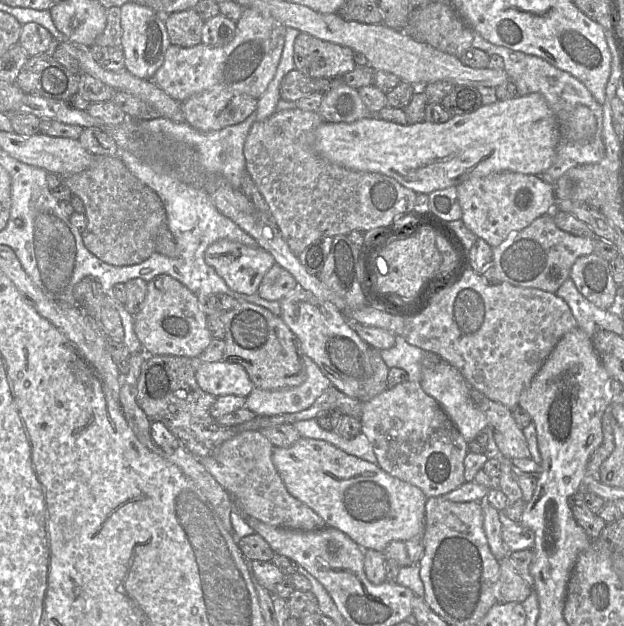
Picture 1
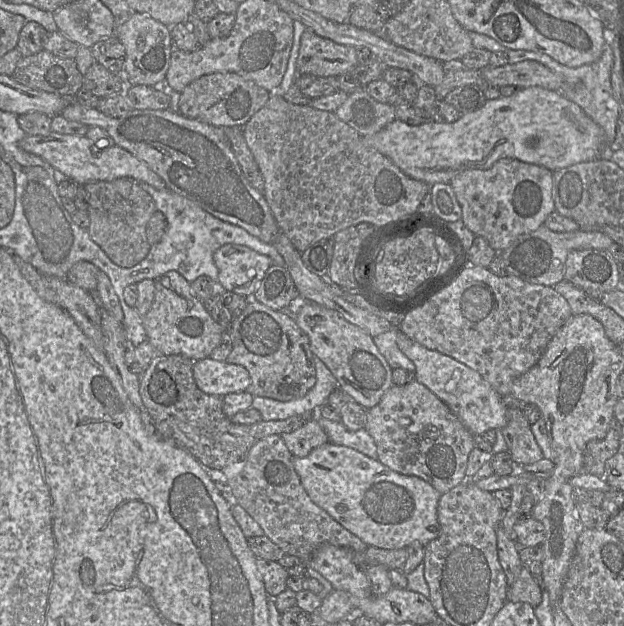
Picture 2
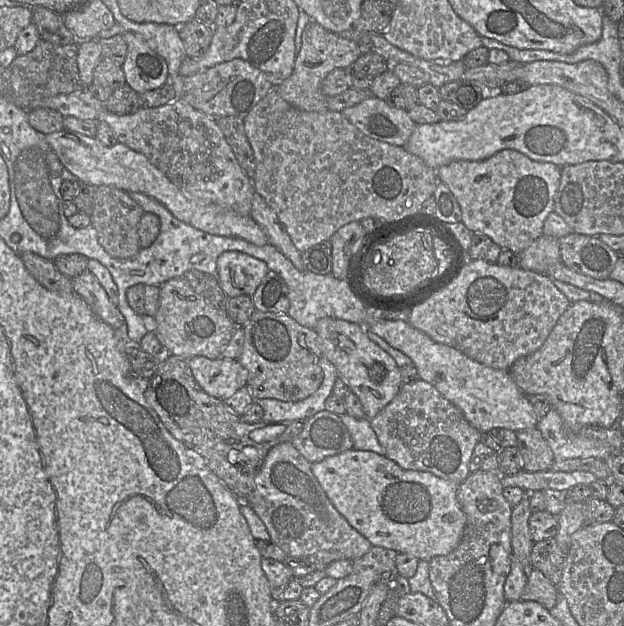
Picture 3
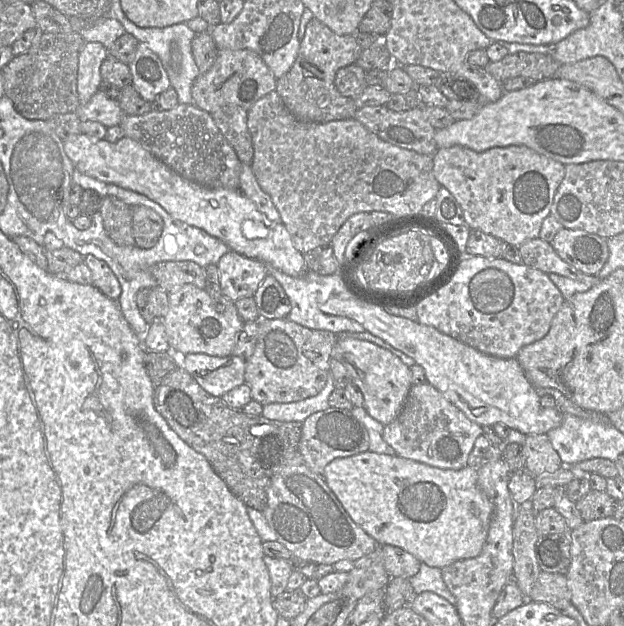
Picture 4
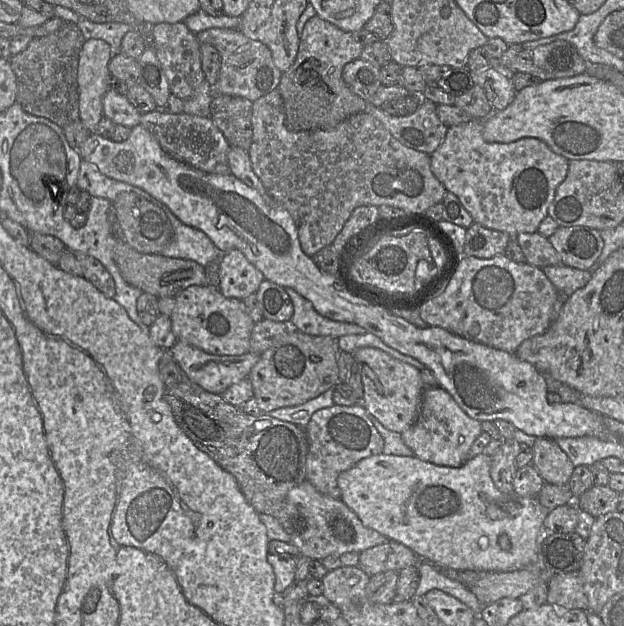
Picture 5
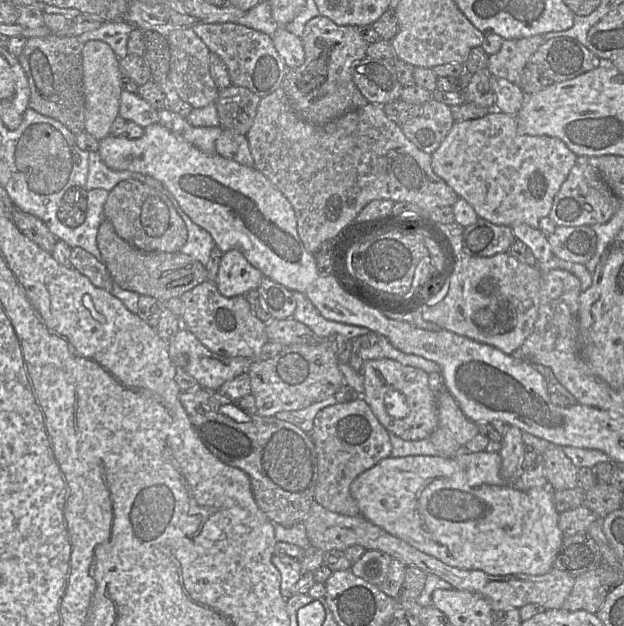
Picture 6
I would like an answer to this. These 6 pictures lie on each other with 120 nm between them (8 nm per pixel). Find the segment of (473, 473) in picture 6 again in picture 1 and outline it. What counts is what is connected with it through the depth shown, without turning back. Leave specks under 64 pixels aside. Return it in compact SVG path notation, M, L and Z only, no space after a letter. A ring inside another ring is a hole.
M300 437L294 444L287 448L274 447L272 452L272 461L281 479L283 480L285 487L292 496L302 501L312 510L314 510L326 522L327 526L341 530L364 550L375 550L383 552L392 541L405 542L411 539L412 537L416 536L417 534L424 533L425 504L427 501L427 497L425 496L423 491L417 486L414 486L408 482L400 480L394 476L391 476L374 463L347 454L340 448L336 447L335 445L327 441L303 437Z

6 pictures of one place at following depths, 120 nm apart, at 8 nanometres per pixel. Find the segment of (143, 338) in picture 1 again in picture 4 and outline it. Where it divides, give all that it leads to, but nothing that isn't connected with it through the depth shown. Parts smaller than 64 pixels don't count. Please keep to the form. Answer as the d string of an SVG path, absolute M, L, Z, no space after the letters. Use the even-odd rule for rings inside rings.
M185 284L168 292L169 308L162 319L170 350L175 355L205 353L224 357L232 355L244 321L238 314L233 301L214 301L205 289Z

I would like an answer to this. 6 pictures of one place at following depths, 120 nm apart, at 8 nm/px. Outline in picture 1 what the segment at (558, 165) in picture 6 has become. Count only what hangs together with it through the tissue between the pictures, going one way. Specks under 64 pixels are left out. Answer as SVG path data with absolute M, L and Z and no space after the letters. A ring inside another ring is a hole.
M502 171L486 176L471 176L456 186L465 226L492 248L511 232L529 226L536 218L555 208L555 186L538 175Z

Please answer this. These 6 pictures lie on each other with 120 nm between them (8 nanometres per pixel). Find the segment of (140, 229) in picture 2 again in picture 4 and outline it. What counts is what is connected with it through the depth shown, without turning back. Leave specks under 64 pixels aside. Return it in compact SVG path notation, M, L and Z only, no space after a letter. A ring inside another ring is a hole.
M114 196L101 198L99 209L107 235L118 245L135 244L131 207Z

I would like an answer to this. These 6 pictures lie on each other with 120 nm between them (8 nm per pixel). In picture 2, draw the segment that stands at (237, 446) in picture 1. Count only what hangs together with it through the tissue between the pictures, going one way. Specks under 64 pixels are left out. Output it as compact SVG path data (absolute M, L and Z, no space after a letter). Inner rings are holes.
M272 434L258 440L248 451L245 458L235 462L218 472L232 493L233 504L242 506L249 515L261 526L266 537L277 544L284 554L297 556L308 561L315 550L323 543L350 549L364 554L369 547L359 537L345 529L324 509L316 505L305 491L300 478L293 466L294 456L287 448L281 435Z

